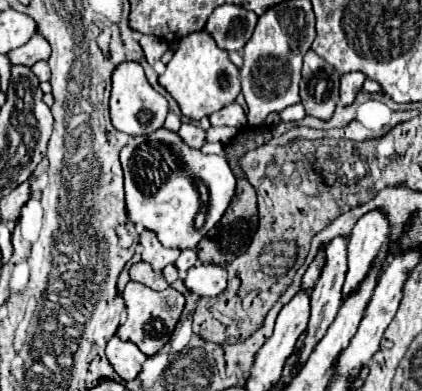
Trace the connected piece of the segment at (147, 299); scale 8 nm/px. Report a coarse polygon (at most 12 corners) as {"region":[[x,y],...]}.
{"region":[[139,282],[123,290],[121,340],[153,356],[175,330],[183,294]]}

